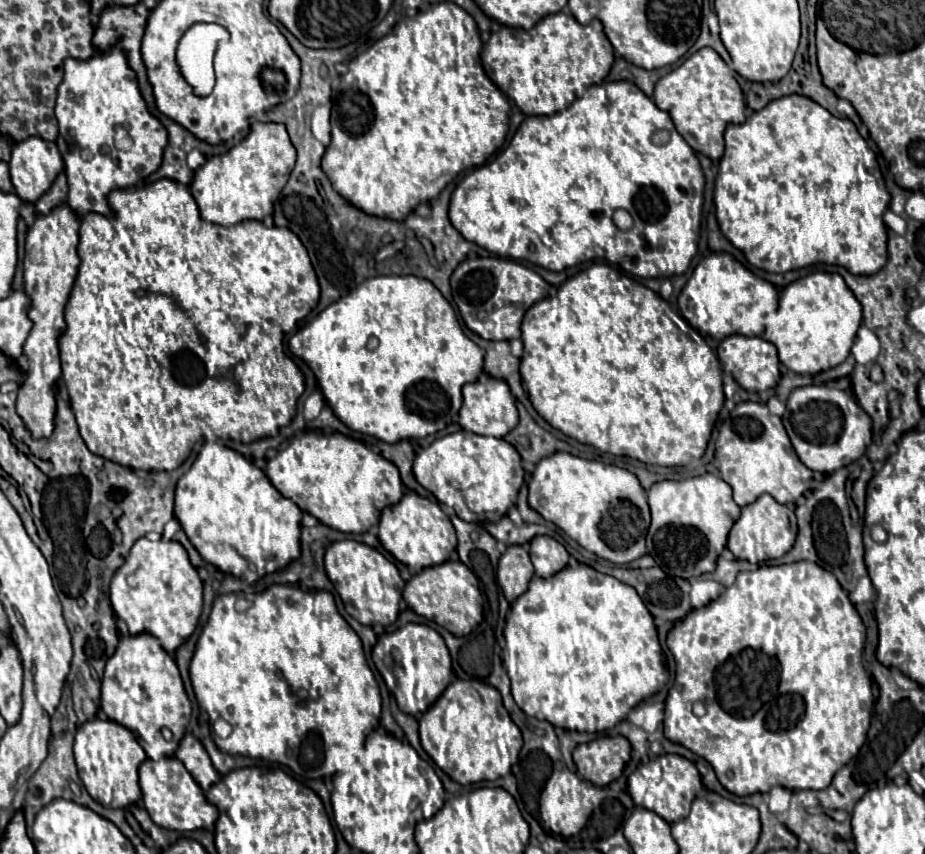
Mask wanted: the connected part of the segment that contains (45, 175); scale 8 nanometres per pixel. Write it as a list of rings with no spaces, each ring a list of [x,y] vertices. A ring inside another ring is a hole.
[[[29,137],[13,147],[9,169],[11,169],[11,181],[15,187],[15,193],[25,203],[35,203],[53,185],[55,177],[59,173],[63,173],[65,165],[63,165],[63,157],[53,141],[45,141],[41,137]]]

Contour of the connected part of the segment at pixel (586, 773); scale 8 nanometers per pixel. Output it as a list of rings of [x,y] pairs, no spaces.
[[[597,737],[591,743],[579,745],[573,751],[577,773],[589,779],[595,787],[605,787],[619,779],[627,761],[631,745],[625,737]]]

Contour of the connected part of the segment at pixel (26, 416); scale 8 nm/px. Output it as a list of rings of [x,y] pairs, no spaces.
[[[67,205],[55,207],[49,215],[35,217],[35,223],[27,233],[25,259],[23,259],[25,267],[23,291],[31,299],[29,319],[33,321],[33,329],[23,345],[23,353],[29,361],[29,367],[25,371],[25,381],[17,391],[15,409],[33,439],[49,439],[55,429],[55,413],[57,413],[55,391],[61,379],[59,337],[65,331],[63,309],[67,305],[79,267],[77,243],[79,243],[79,221]]]

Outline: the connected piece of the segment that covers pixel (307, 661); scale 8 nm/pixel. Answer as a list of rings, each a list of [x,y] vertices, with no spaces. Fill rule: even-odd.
[[[271,585],[267,591],[253,593],[253,595],[245,595],[245,593],[219,595],[213,603],[209,621],[205,623],[205,627],[199,635],[197,649],[195,649],[195,655],[191,659],[191,669],[189,671],[191,671],[191,683],[193,683],[193,689],[195,689],[195,697],[197,697],[199,707],[203,711],[207,711],[211,721],[223,717],[225,721],[229,721],[233,725],[233,733],[227,739],[219,739],[217,735],[213,735],[215,745],[223,753],[243,755],[243,757],[253,757],[253,759],[265,759],[265,761],[271,761],[271,763],[281,763],[281,765],[289,767],[293,771],[293,775],[303,777],[303,779],[331,777],[331,775],[343,771],[345,767],[357,763],[363,755],[365,737],[373,729],[377,729],[377,725],[379,725],[379,715],[382,711],[379,685],[373,677],[373,671],[365,663],[361,639],[349,627],[349,623],[339,615],[339,611],[335,607],[335,601],[333,601],[333,595],[329,591],[309,593],[309,591],[301,591],[299,587],[293,587],[293,585]]]

